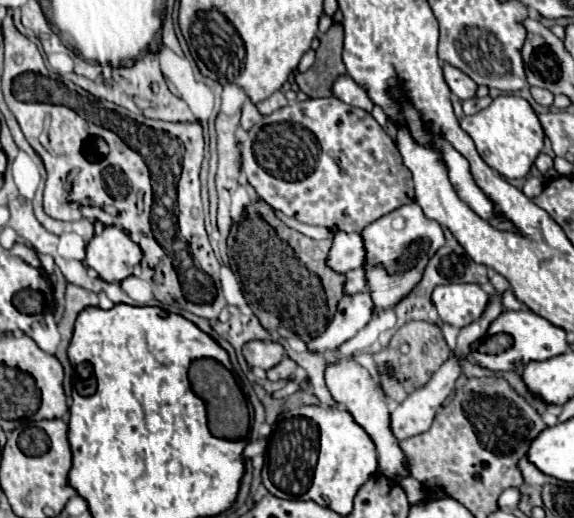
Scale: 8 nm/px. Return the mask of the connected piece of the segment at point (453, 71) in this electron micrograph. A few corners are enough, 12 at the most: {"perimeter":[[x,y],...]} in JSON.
{"perimeter":[[450,63],[444,79],[460,101],[474,97],[478,85]]}

